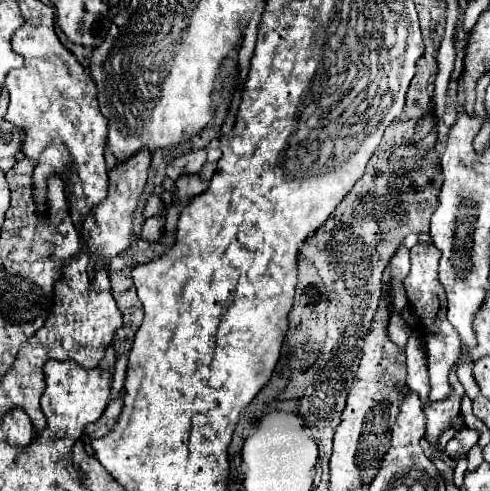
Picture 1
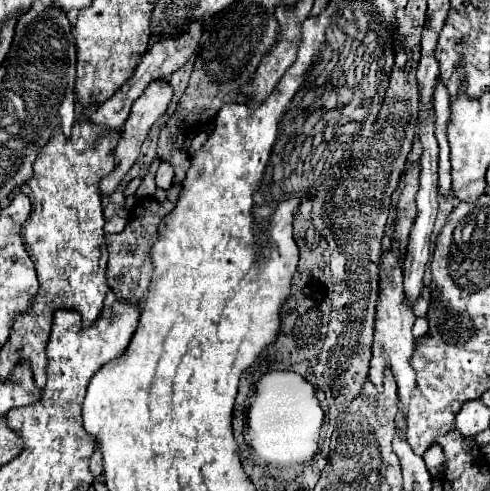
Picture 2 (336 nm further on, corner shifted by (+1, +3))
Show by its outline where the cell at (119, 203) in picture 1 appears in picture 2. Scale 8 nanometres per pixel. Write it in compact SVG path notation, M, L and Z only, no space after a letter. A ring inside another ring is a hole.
M152 80L152 82L148 84L148 88L144 90L144 94L132 104L132 112L130 112L130 116L128 116L128 120L126 120L126 124L124 124L124 128L122 128L122 138L118 140L118 146L114 148L116 168L114 168L112 174L108 174L106 178L102 178L102 182L100 182L100 190L102 190L104 196L112 194L112 192L116 190L118 182L120 182L120 180L126 176L126 172L132 168L132 164L136 162L136 158L138 158L138 154L140 154L140 146L142 146L142 142L144 142L148 130L150 130L152 124L166 112L168 104L170 104L170 100L172 100L172 94L174 94L174 90L172 90L172 86L170 86L166 80Z

